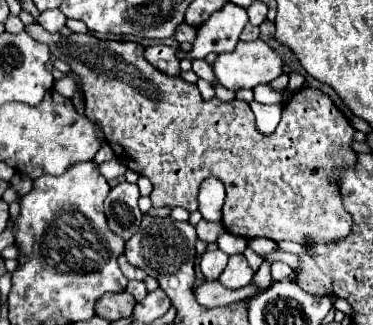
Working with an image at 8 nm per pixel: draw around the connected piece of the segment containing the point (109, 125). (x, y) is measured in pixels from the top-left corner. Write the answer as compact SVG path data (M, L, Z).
M28 26L26 32L38 40L38 42L46 42L52 50L52 54L58 58L58 60L64 60L70 64L72 72L82 80L82 86L84 86L84 100L86 100L86 116L98 124L104 132L104 138L106 142L110 142L110 148L114 150L116 158L130 170L146 176L150 182L152 182L152 194L150 194L150 200L152 200L152 206L154 208L160 208L160 206L182 206L186 208L188 212L194 212L196 210L196 196L198 196L198 186L204 182L204 178L218 178L224 182L224 188L226 188L226 200L224 200L224 208L222 208L222 222L224 222L224 228L234 234L234 236L240 236L240 238L256 238L256 236L264 236L264 238L270 238L274 242L280 242L280 240L294 240L294 242L300 242L304 244L306 238L310 240L318 240L318 242L336 242L340 238L344 238L350 228L352 228L352 216L344 210L342 206L342 198L340 198L340 192L338 192L338 186L334 182L336 174L342 170L342 168L348 168L356 162L356 152L350 148L352 144L352 136L354 136L354 128L350 126L350 122L344 118L344 114L334 106L334 102L320 90L312 90L312 88L306 88L306 90L300 90L282 110L282 120L276 128L274 134L270 136L262 136L256 128L254 128L254 114L250 110L250 106L242 100L232 100L232 102L220 102L218 98L212 98L212 100L202 100L196 84L188 84L184 82L182 78L178 76L168 76L168 74L162 74L160 70L156 70L152 64L146 62L144 58L144 48L136 42L116 42L116 40L98 40L94 38L92 34L70 34L68 38L64 38L62 34L50 34L46 32L44 28L40 26Z

